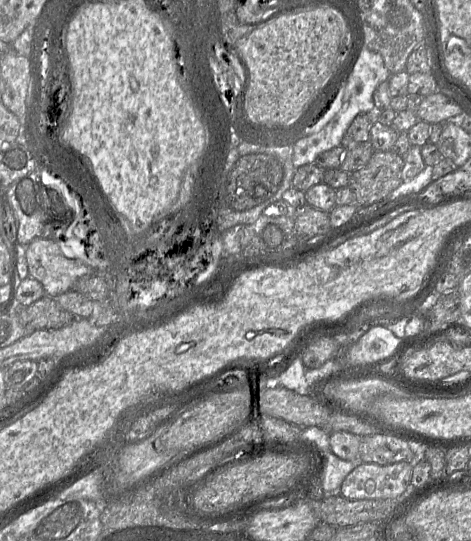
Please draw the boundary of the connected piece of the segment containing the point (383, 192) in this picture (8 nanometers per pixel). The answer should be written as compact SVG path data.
M392 151L373 152L368 163L349 174L349 187L358 206L370 206L384 200L403 182L402 157Z

